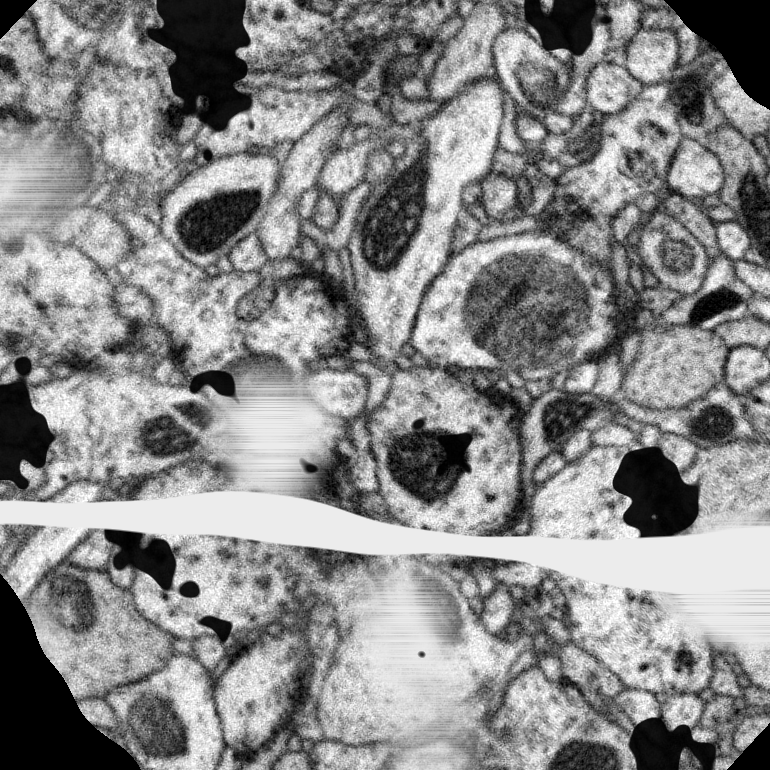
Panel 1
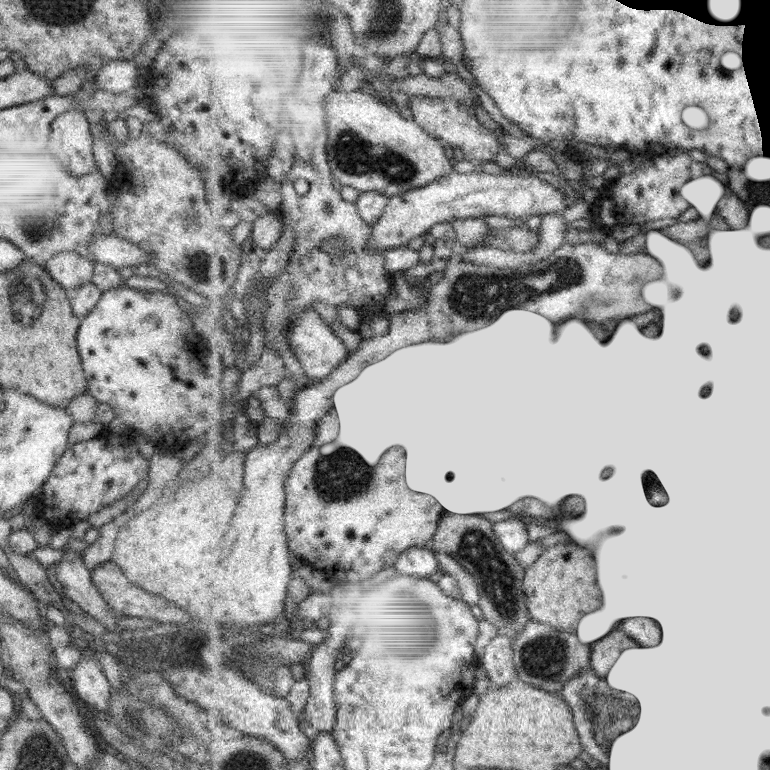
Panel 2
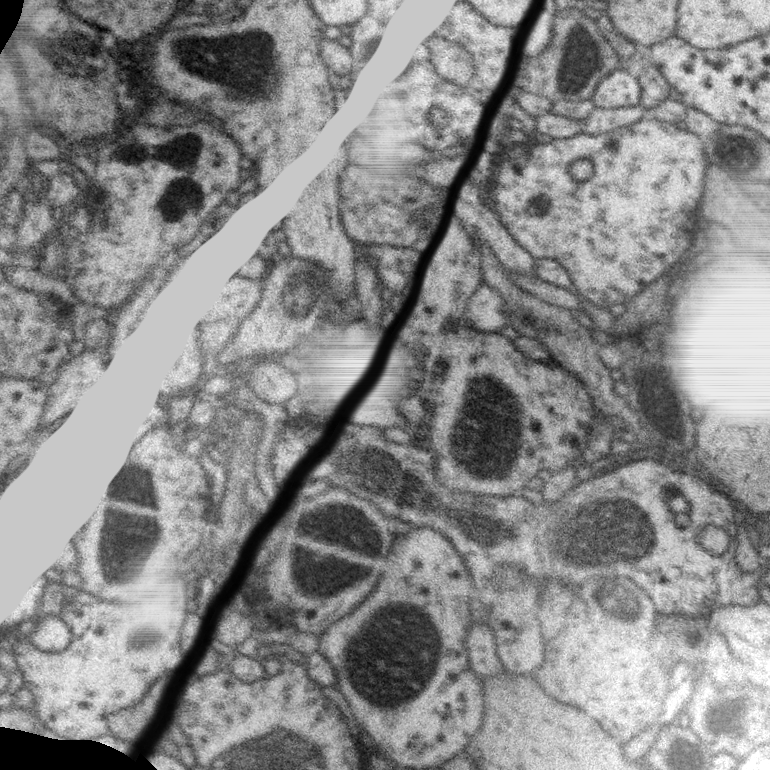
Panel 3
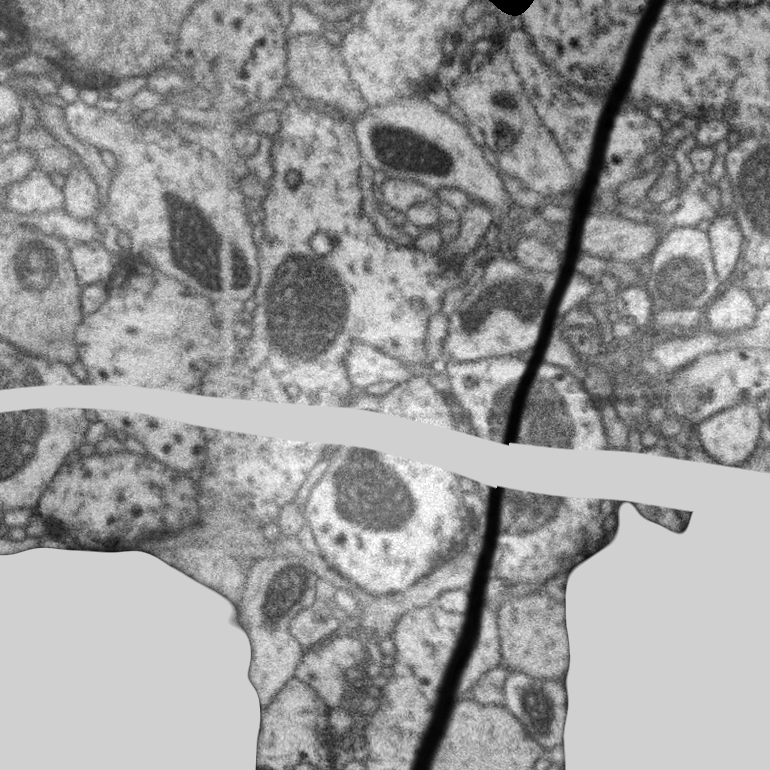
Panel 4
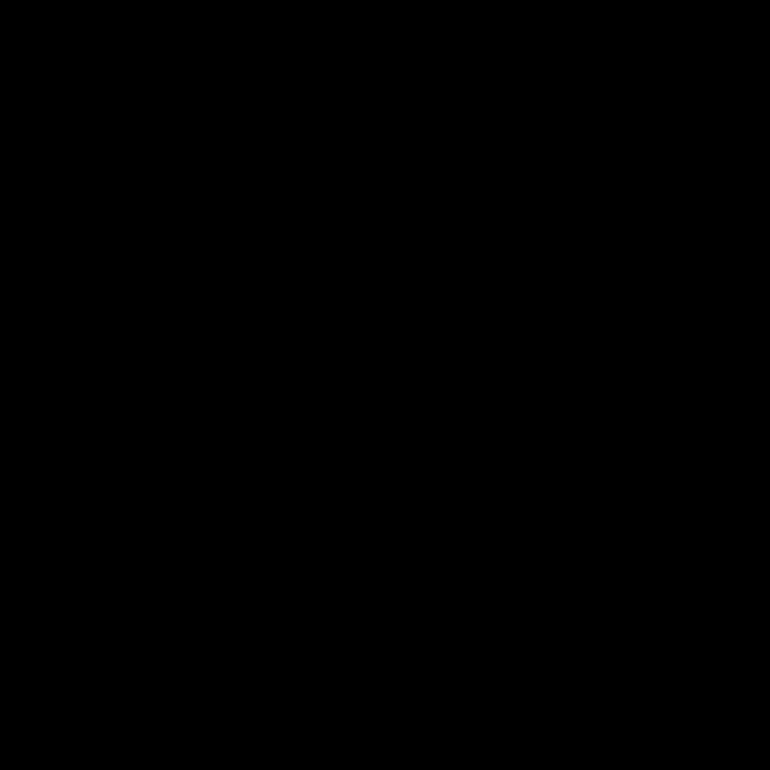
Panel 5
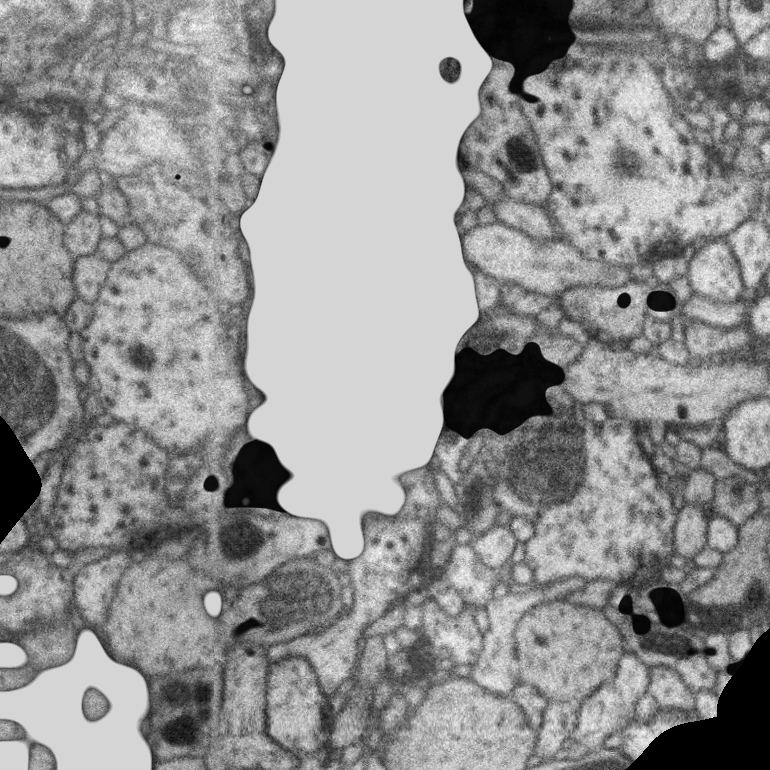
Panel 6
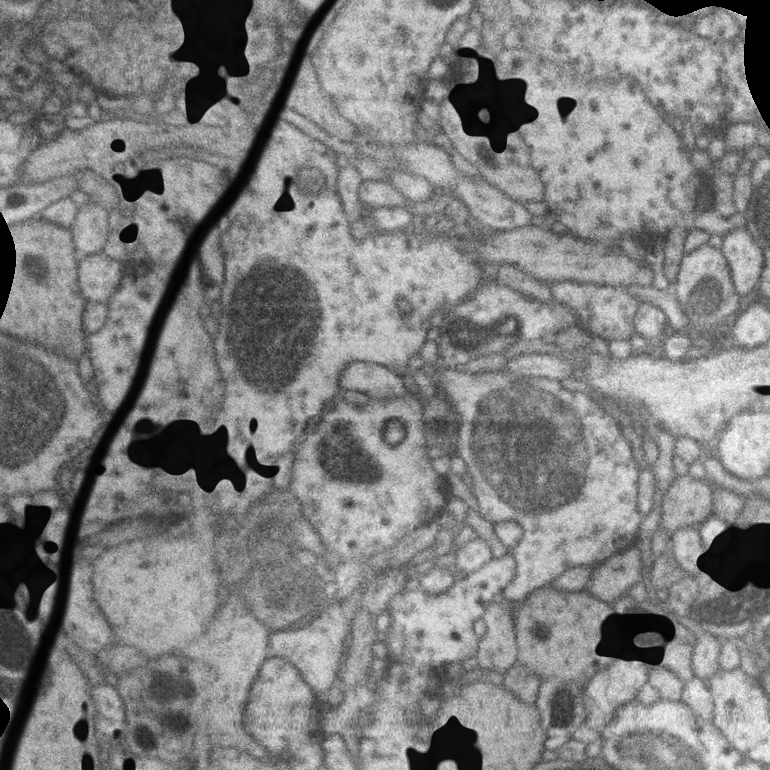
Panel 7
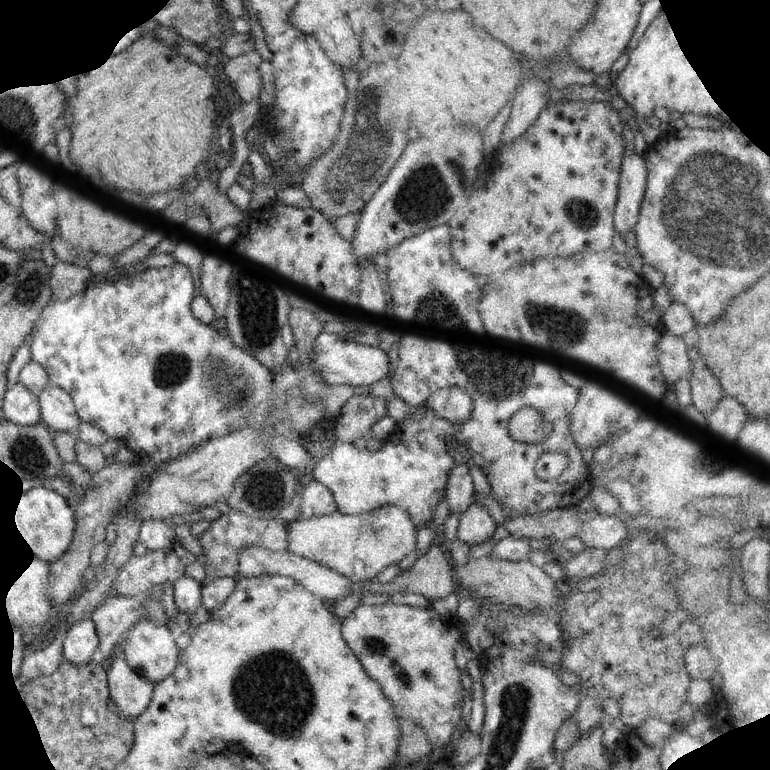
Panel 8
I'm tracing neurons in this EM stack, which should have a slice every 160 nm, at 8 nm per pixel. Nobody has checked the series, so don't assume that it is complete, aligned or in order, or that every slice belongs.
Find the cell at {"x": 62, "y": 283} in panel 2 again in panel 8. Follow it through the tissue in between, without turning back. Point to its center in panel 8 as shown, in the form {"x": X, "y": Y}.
{"x": 675, "y": 363}

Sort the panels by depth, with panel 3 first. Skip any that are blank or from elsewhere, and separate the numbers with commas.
3, 8, 6, 7, 4, 1, 2

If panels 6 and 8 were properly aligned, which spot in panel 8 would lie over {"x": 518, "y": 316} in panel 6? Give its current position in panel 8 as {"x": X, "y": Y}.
{"x": 309, "y": 495}

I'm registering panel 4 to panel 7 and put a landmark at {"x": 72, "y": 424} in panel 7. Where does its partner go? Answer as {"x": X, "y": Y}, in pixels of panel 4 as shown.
{"x": 61, "y": 431}

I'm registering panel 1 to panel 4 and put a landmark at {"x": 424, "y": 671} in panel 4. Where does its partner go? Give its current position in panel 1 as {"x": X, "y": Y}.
{"x": 588, "y": 529}

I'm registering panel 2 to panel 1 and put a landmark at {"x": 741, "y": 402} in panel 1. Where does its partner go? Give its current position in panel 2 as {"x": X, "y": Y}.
{"x": 587, "y": 682}

